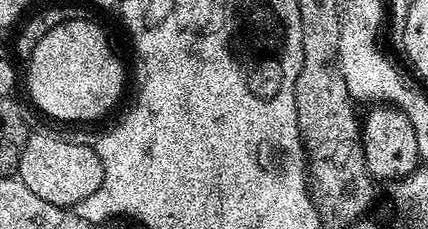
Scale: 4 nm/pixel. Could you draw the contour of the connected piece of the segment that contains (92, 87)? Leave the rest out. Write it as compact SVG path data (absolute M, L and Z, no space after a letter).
M91 18L71 19L46 33L26 60L28 95L36 107L64 123L88 123L100 119L124 91L124 67L108 44L104 31Z

